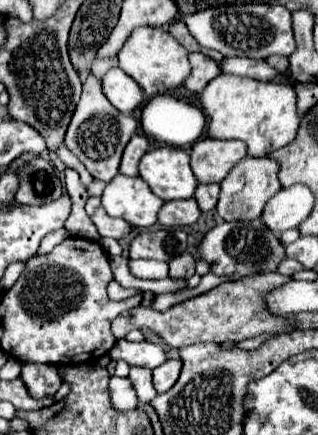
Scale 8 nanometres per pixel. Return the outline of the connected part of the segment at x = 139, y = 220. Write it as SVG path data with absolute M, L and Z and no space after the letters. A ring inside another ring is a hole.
M124 174L114 176L102 194L102 206L110 216L124 218L136 228L148 228L158 222L158 210L164 200L154 196L142 178Z

